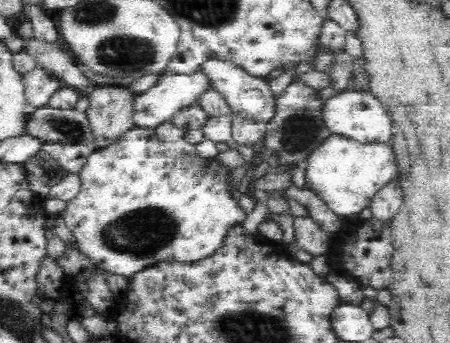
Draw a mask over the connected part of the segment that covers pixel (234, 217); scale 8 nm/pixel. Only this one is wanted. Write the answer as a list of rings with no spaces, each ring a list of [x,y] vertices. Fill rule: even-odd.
[[[134,125],[115,143],[92,150],[78,173],[79,191],[67,202],[61,216],[81,251],[107,273],[129,280],[160,262],[197,263],[221,250],[231,231],[248,217],[235,199],[237,187],[231,171],[217,156],[201,157],[195,144],[183,139],[163,141],[154,129]]]

